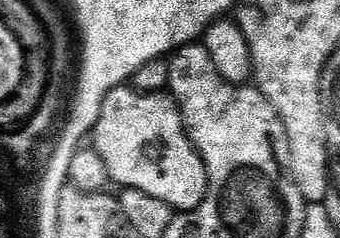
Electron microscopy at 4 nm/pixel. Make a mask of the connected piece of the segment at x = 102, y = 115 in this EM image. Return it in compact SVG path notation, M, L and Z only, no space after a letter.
M126 85L115 87L114 90L110 90L110 92L103 97L103 105L99 107L99 116L93 123L93 139L94 138L95 142L93 142L93 148L101 156L101 160L105 162L107 177L112 183L116 182L116 184L119 185L119 188L149 192L149 196L157 196L157 200L165 200L165 204L169 204L179 212L195 209L202 200L203 193L207 187L205 164L201 160L201 156L196 152L195 145L187 138L187 131L183 128L183 117L179 114L179 107L175 105L170 97L164 96L162 93L141 94L138 90L128 88Z

